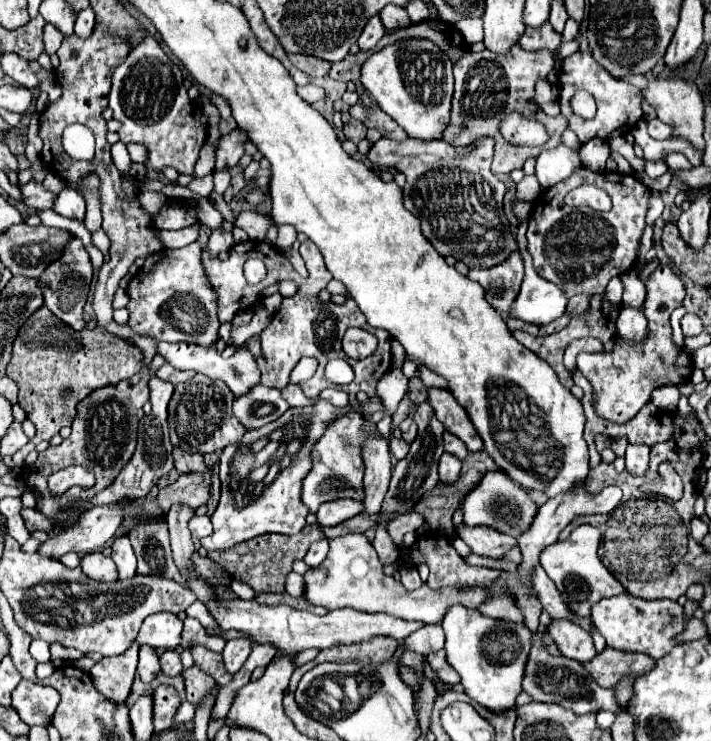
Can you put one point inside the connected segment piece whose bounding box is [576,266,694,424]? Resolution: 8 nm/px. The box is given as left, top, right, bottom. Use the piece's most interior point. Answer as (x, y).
(622, 380)

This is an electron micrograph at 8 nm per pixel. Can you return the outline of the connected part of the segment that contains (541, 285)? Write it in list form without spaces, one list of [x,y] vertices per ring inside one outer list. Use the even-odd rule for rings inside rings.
[[[528,218],[523,219],[517,230],[516,240],[524,260],[524,282],[516,298],[516,304],[512,304],[510,316],[522,318],[532,324],[546,324],[546,322],[554,322],[564,314],[568,298],[556,284],[540,278],[534,272],[532,257],[526,248],[528,223]]]

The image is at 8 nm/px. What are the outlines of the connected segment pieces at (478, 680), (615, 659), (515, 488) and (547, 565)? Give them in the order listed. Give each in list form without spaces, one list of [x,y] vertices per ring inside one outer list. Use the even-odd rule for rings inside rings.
[[[454,606],[442,622],[446,632],[446,656],[452,668],[460,674],[464,692],[478,702],[482,708],[502,714],[516,708],[516,698],[522,692],[524,668],[532,648],[532,632],[526,624],[516,624],[508,620],[494,620],[478,610],[464,610],[464,606]],[[490,632],[490,648],[488,648]]]
[[[606,646],[590,662],[584,662],[582,666],[588,670],[588,674],[594,678],[598,686],[612,688],[614,682],[620,682],[622,676],[640,676],[652,670],[652,664],[656,664],[654,658],[648,658],[646,654],[620,652]]]
[[[490,470],[484,474],[480,484],[476,484],[462,498],[460,508],[464,512],[466,526],[488,526],[488,528],[502,532],[504,528],[508,528],[508,520],[512,520],[512,516],[522,516],[522,504],[530,504],[530,502],[532,502],[532,498],[528,496],[528,492],[520,484],[510,480],[506,476],[506,472]]]
[[[584,524],[584,526],[578,526],[576,530],[572,530],[572,536],[568,540],[558,540],[552,546],[544,548],[540,554],[542,568],[556,582],[560,594],[564,596],[564,602],[568,602],[568,606],[576,614],[582,614],[582,616],[588,616],[592,604],[596,604],[598,600],[626,592],[626,588],[600,562],[600,558],[596,554],[598,544],[600,544],[600,530]]]

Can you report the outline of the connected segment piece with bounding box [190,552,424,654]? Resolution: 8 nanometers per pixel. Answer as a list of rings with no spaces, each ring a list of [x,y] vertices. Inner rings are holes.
[[[194,552],[190,562],[192,562],[192,572],[196,578],[206,582],[210,588],[224,590],[220,596],[216,592],[212,592],[212,596],[204,602],[208,612],[218,622],[218,626],[240,630],[240,632],[252,636],[256,644],[272,644],[280,654],[298,654],[308,648],[324,650],[324,648],[332,648],[332,646],[340,646],[340,644],[356,644],[356,642],[366,642],[372,636],[380,636],[380,634],[402,640],[402,638],[410,636],[414,630],[424,626],[422,622],[408,622],[408,620],[402,620],[402,618],[396,618],[390,614],[368,614],[368,612],[360,612],[354,608],[338,608],[324,616],[316,616],[312,612],[296,610],[288,604],[268,606],[268,604],[260,604],[256,600],[242,600],[230,590],[232,578],[226,574],[226,570],[216,560]]]

